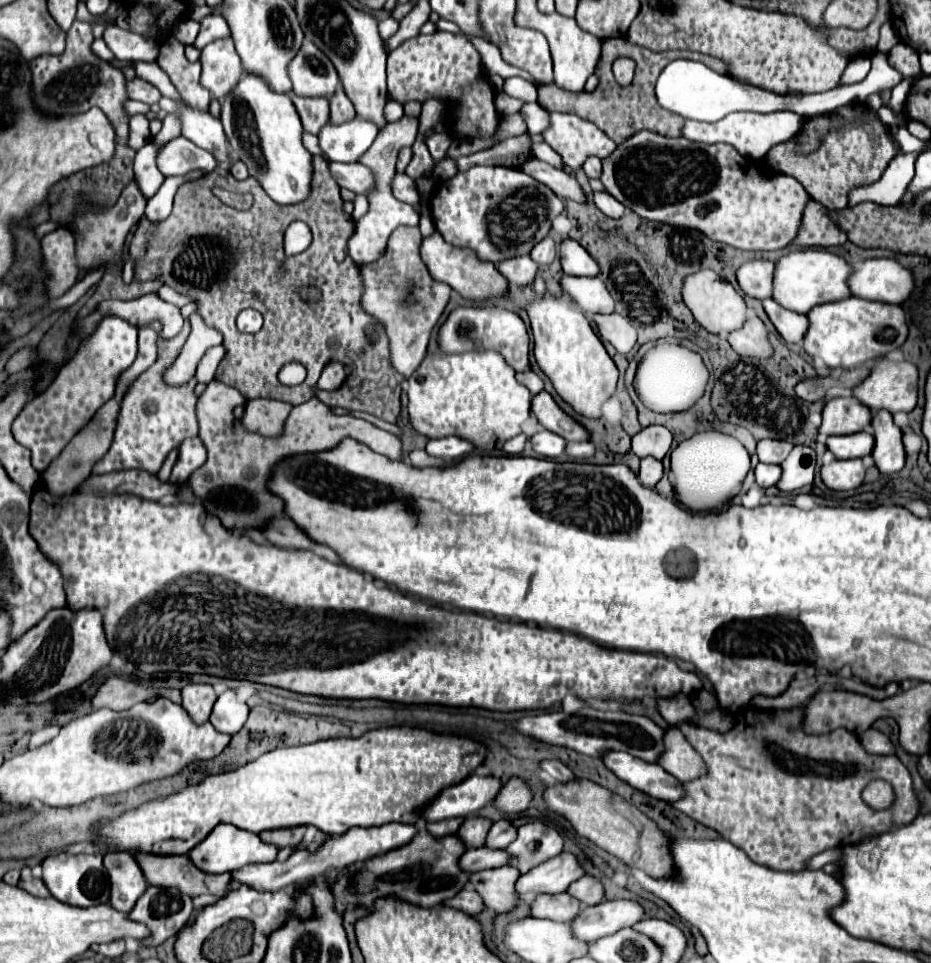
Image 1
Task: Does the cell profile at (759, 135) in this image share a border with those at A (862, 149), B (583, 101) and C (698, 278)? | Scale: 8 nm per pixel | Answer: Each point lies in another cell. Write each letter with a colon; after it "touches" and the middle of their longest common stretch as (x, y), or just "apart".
A: touches (777, 144)
B: touches (681, 127)
C: apart

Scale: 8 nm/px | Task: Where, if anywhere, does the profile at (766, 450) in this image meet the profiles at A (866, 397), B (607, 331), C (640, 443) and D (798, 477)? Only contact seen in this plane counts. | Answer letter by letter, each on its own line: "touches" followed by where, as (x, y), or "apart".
A: apart
B: apart
C: apart
D: touches (787, 456)

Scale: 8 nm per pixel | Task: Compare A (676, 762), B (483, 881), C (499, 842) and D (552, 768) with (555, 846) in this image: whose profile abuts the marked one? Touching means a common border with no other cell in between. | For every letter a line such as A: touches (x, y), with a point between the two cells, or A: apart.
A: apart
B: touches (515, 868)
C: touches (513, 840)
D: apart

